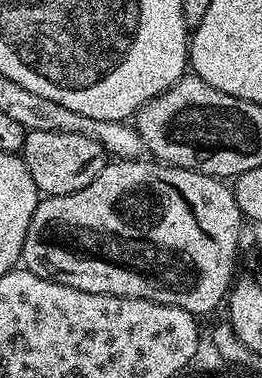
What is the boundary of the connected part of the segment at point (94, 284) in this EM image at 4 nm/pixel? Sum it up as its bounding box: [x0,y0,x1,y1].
[22,158,242,318]

